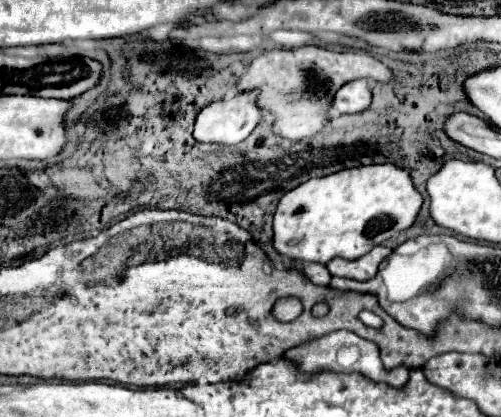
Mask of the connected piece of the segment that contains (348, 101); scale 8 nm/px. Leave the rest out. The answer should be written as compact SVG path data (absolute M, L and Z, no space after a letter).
M351 80L343 84L331 100L331 108L343 114L363 112L371 104L371 84L367 80Z

